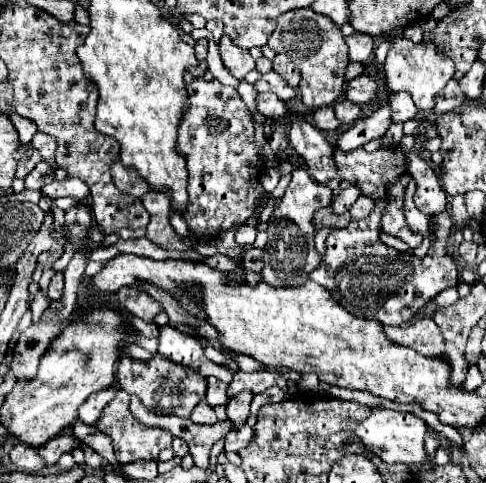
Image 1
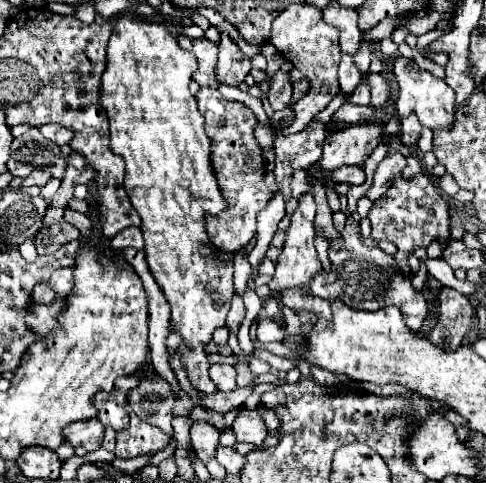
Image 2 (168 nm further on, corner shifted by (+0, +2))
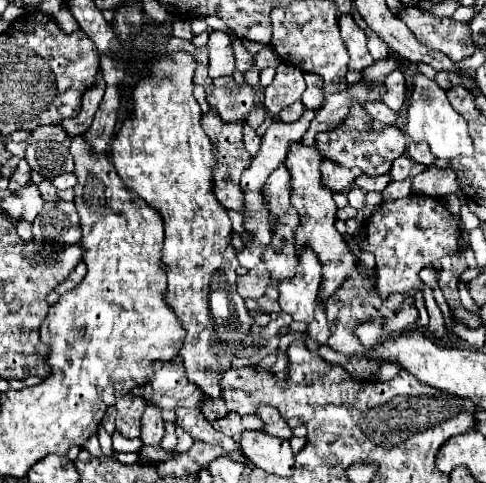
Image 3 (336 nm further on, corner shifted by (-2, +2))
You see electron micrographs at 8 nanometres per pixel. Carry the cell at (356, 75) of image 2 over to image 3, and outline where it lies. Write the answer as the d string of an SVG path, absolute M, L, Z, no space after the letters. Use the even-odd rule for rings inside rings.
M354 104L354 108L350 108L346 120L342 124L338 124L336 128L318 134L316 142L318 142L318 150L322 156L326 156L346 168L356 166L368 176L380 176L380 174L388 174L392 162L406 152L408 136L394 124L392 126L378 124L368 112L364 112L364 108L358 108L358 104Z

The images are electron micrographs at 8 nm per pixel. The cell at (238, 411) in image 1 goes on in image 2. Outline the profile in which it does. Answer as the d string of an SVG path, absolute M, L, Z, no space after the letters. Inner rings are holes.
M244 410L236 418L232 430L234 430L238 442L252 444L256 450L264 450L264 440L268 436L268 428L256 410Z

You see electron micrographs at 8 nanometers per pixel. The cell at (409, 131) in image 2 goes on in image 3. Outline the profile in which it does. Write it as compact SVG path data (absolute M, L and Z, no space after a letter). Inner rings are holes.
M410 142L410 146L408 146L408 156L410 156L414 162L424 164L424 166L432 166L434 160L436 160L436 156L430 152L430 148L428 148L426 142L420 142L420 144Z

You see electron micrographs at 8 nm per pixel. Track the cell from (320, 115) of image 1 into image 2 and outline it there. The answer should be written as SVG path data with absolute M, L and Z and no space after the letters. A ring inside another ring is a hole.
M344 104L336 114L336 120L348 120L348 124L360 124L368 122L374 116L372 106L356 106L356 104Z

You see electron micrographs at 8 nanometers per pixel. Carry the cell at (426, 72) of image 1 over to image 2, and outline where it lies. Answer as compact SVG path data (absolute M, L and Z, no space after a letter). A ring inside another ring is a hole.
M396 58L394 60L394 76L400 86L400 96L396 102L396 110L400 118L410 116L412 112L418 116L420 124L424 128L436 130L436 128L450 128L454 124L454 90L448 88L448 84L442 78L432 76L430 72L420 70L412 60L408 58Z

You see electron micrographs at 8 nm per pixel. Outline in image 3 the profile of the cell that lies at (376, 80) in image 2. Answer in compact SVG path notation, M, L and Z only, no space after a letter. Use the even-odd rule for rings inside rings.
M400 70L390 72L384 80L384 88L386 88L386 92L382 94L382 102L386 106L390 106L394 112L398 112L404 106L404 98L406 98L404 74Z

